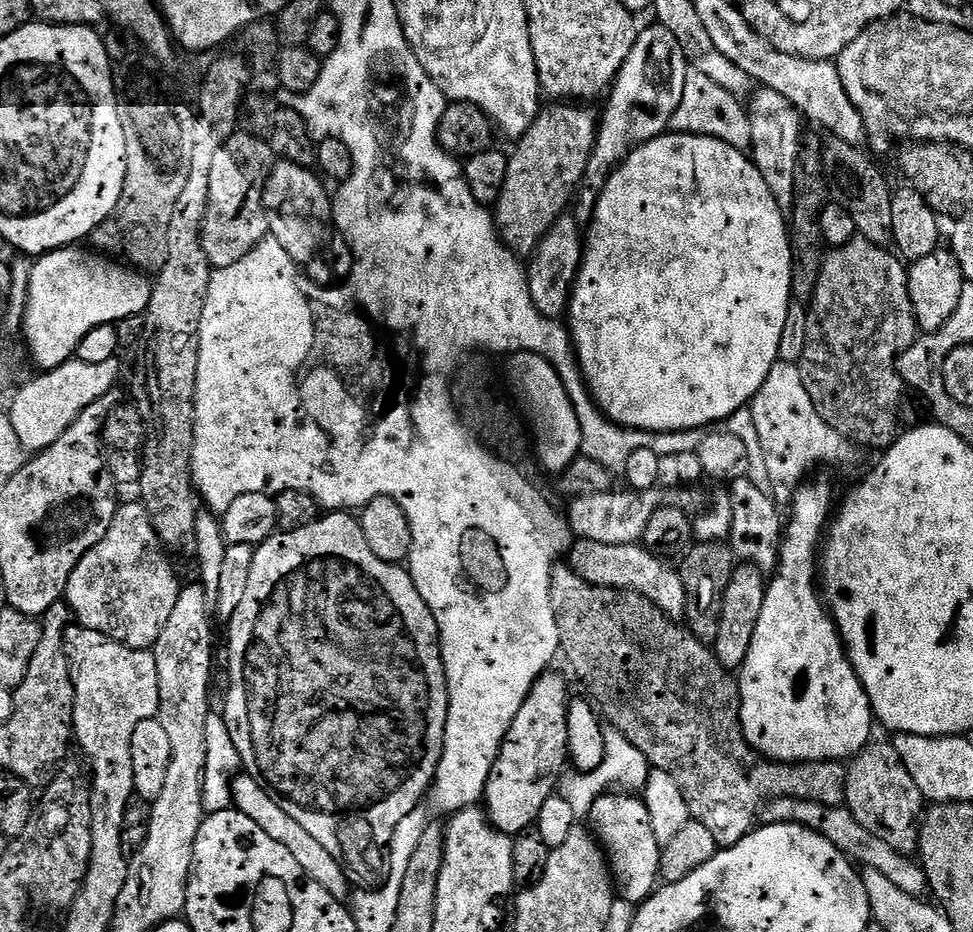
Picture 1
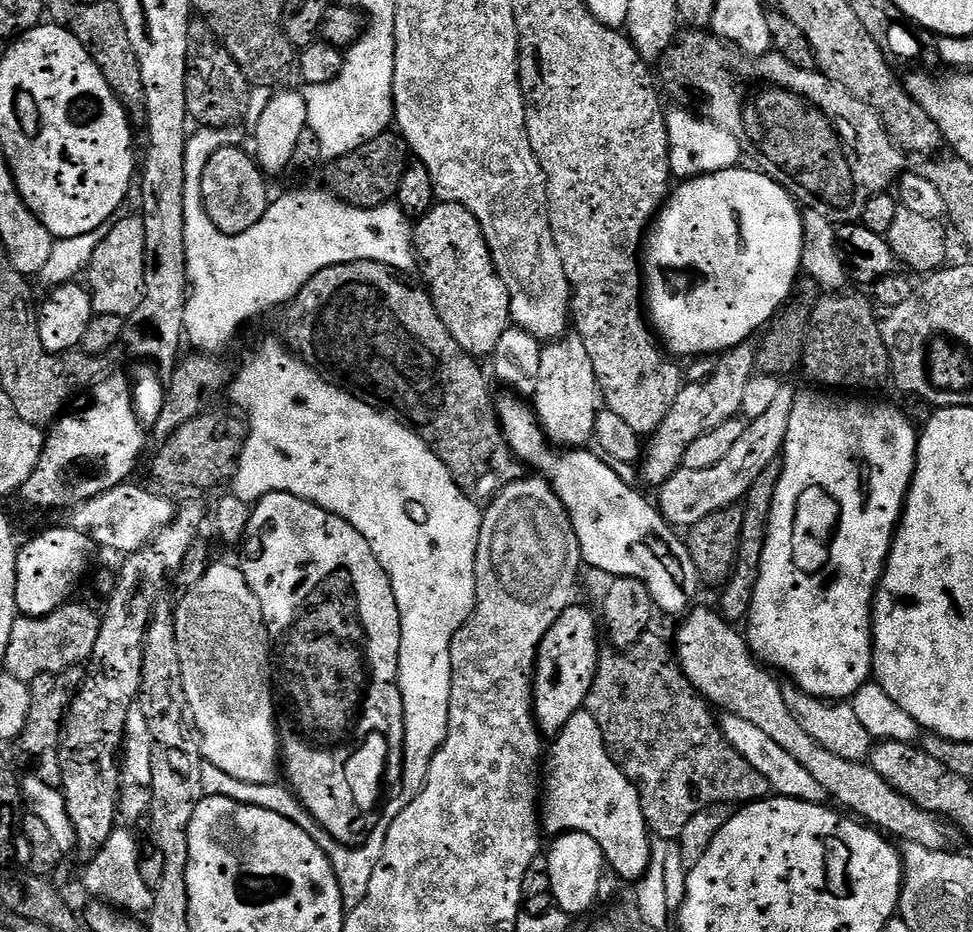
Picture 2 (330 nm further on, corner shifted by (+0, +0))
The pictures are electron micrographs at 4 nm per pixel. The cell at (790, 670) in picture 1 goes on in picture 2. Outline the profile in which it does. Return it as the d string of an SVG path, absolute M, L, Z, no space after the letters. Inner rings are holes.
M812 390L816 392L797 391L794 398L794 410L790 410L790 426L786 426L786 438L784 439L784 451L782 459L784 461L784 469L782 470L782 478L778 478L778 490L774 494L774 502L772 503L772 513L768 519L768 536L764 539L764 553L760 559L760 577L758 578L758 586L754 590L754 602L752 610L746 617L746 625L748 624L748 632L746 631L746 639L749 648L752 649L753 656L757 660L763 662L769 669L775 670L777 673L789 672L791 683L795 684L801 692L815 696L817 700L825 702L844 702L847 701L859 688L869 683L872 676L872 602L876 598L876 590L880 582L880 577L884 575L884 565L888 562L888 551L892 548L892 538L896 535L896 530L900 522L901 515L904 510L904 502L908 498L908 487L912 484L912 475L916 473L916 446L918 443L917 429L912 429L912 424L899 412L896 408L891 408L888 404L871 404L868 400L847 400L844 394L829 394L824 390Z

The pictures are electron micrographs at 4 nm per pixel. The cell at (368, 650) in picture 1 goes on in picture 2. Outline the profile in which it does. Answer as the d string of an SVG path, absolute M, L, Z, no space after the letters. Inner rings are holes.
M271 492L255 501L247 536L243 539L242 550L244 550L242 571L250 590L254 590L254 594L262 606L262 614L266 618L268 632L272 635L274 664L278 669L278 688L279 691L280 688L284 691L285 704L283 700L282 719L278 724L283 775L288 775L287 783L296 799L332 837L349 846L360 843L363 845L378 823L378 813L381 811L382 801L386 796L384 779L387 778L388 771L395 764L397 767L404 758L404 707L402 706L398 668L402 626L400 625L398 602L394 598L390 578L386 574L386 570L382 570L378 558L374 558L374 554L370 550L370 542L366 542L366 538L362 534L358 534L358 530L354 530L354 526L350 526L350 522L346 522L332 512L327 512L324 508L319 508L314 502L285 492Z

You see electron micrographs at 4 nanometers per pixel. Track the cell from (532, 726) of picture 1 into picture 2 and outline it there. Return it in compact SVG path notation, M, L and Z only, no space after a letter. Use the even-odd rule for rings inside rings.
M574 602L566 610L562 610L558 622L554 622L546 638L542 638L536 655L536 675L532 678L532 710L536 713L536 727L545 737L555 738L562 730L562 726L566 726L566 722L570 722L570 718L574 718L574 714L588 703L590 686L594 682L602 651L602 644L596 641L596 628L598 632L597 613L595 616L590 609L583 608L580 602Z

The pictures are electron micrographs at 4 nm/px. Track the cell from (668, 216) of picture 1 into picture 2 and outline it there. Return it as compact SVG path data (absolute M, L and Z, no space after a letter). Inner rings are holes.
M744 167L710 172L677 183L651 225L646 240L646 315L673 357L715 357L751 341L756 331L771 325L772 317L784 307L801 275L801 205L777 180Z

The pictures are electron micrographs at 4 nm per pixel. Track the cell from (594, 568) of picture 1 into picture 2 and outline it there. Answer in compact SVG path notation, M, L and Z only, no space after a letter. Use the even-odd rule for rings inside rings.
M696 606L680 622L675 644L680 670L709 705L717 709L720 707L721 713L742 718L742 722L758 726L762 734L774 738L774 742L778 742L778 746L782 746L790 758L802 762L803 768L821 783L833 801L837 800L835 803L841 809L855 814L863 823L889 837L898 836L901 839L899 841L918 842L918 846L926 846L928 850L946 852L953 847L953 825L947 819L935 812L922 811L917 804L910 802L910 798L898 794L898 790L894 790L890 782L886 782L886 778L882 778L882 774L878 774L871 764L830 754L826 746L810 738L810 734L798 726L794 714L790 714L784 701L783 687L779 683L776 685L777 677L753 656L747 639L741 633L739 636L732 629L735 627L719 611L712 609L711 612L708 608Z

